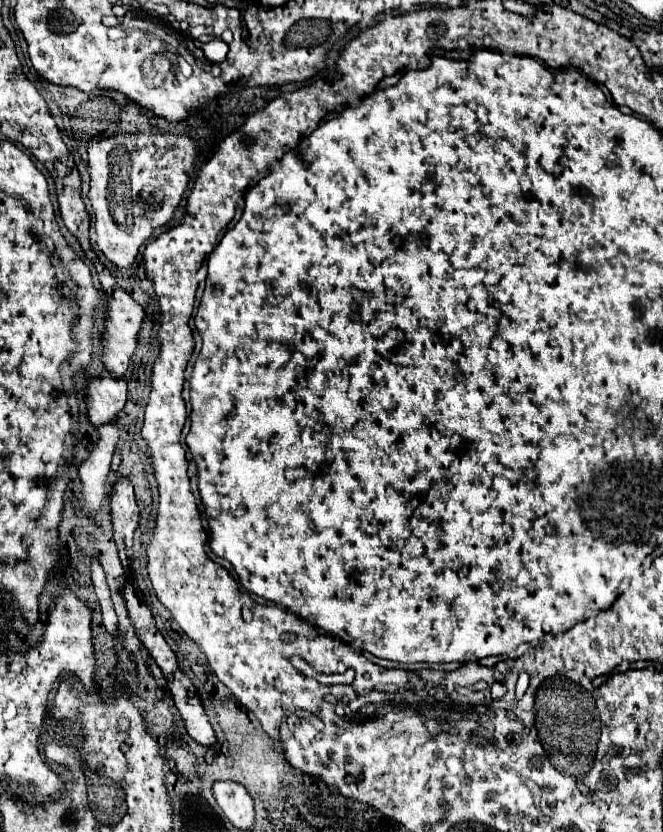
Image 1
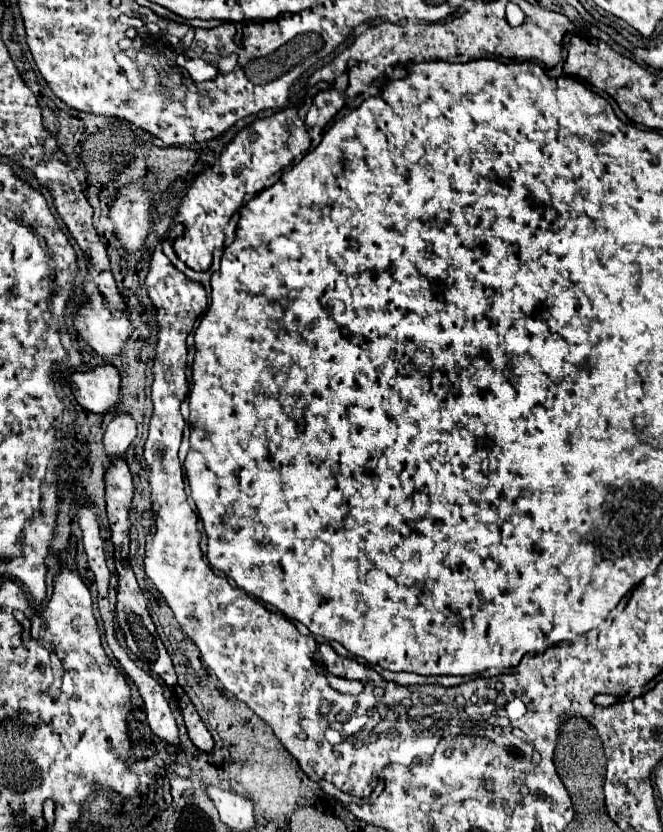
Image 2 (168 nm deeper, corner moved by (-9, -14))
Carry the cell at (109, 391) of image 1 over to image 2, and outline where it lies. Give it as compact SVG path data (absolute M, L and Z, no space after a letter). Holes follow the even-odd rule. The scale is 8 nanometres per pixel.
M110 364L72 374L70 386L78 404L100 416L112 412L122 402L120 374Z

